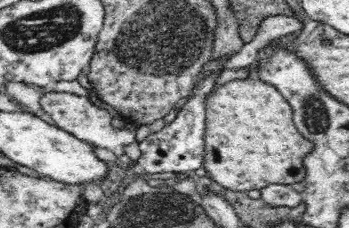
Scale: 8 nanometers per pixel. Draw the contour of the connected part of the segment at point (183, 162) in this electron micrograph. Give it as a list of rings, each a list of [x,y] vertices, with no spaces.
[[[232,56],[210,59],[206,62],[202,71],[198,73],[194,87],[182,109],[177,113],[174,121],[165,124],[160,131],[151,133],[138,142],[140,156],[136,161],[136,168],[149,174],[186,174],[202,167],[204,161],[204,117],[205,101],[208,93],[212,91],[216,81],[225,69],[226,62],[233,61]]]

